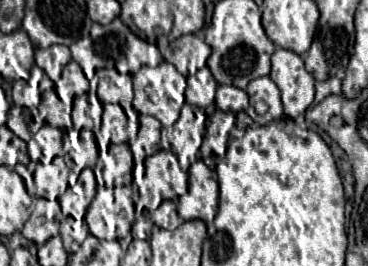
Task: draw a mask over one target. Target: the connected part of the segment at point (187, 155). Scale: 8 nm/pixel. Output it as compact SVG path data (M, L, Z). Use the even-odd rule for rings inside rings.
M184 104L178 122L171 127L163 128L170 143L169 150L178 156L182 170L188 170L188 166L198 160L198 150L203 142L206 120L203 110Z

